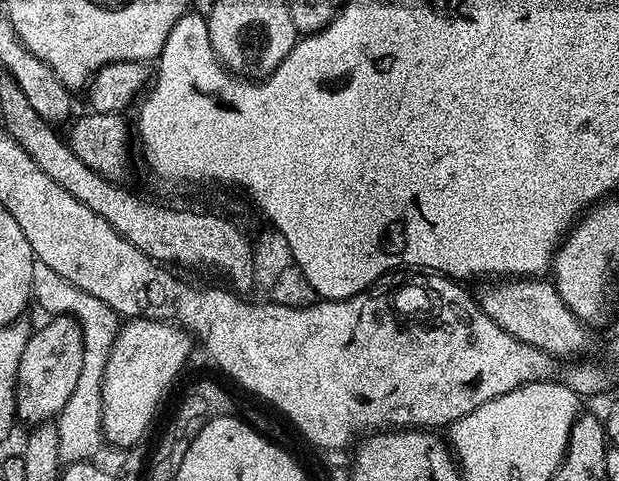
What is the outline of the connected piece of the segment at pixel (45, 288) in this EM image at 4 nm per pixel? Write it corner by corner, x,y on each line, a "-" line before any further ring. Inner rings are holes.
35,260
32,267
32,297
46,315
56,317
72,317
77,321
84,335
84,367
80,367
80,379
68,403
64,403
58,412
56,424
59,435
59,455
66,463
88,461
97,458
98,448
104,445
102,435
102,379
108,355
112,351
112,343
120,328
120,318
108,307
108,303
100,303
96,295
88,295
88,291
80,291
80,287
72,287
68,279
56,275
48,263

